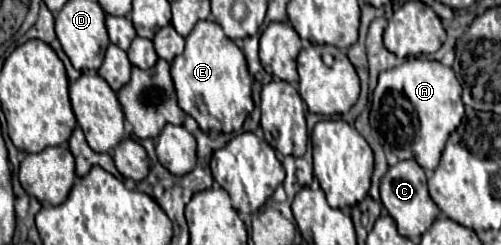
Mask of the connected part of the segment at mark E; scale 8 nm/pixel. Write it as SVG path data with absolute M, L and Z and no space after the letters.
M198 20L186 36L186 48L172 62L172 78L178 92L180 108L190 114L198 126L208 132L238 132L246 116L255 108L252 78L248 74L244 52L212 20Z

